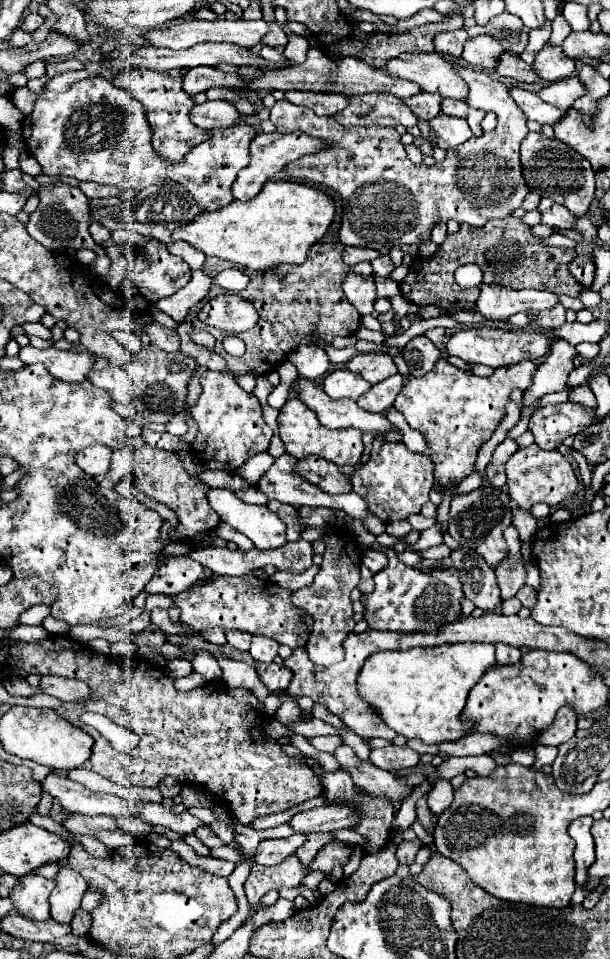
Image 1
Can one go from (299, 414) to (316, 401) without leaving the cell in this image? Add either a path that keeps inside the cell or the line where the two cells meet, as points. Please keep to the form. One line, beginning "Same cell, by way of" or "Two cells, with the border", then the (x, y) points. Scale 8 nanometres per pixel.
Two cells, with the border (294, 397), (302, 401), (314, 412), (323, 427), (331, 428), (332, 430), (355, 428), (363, 433)

